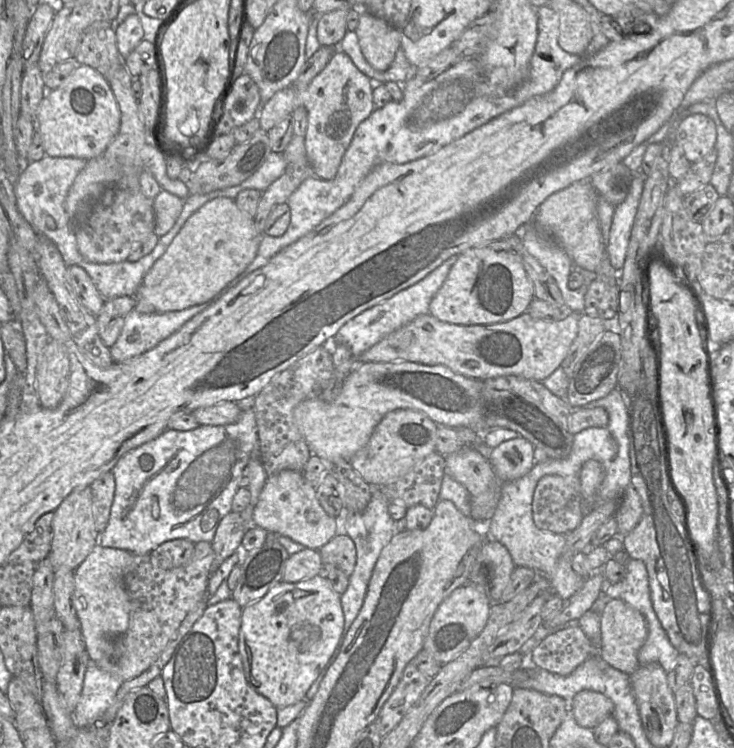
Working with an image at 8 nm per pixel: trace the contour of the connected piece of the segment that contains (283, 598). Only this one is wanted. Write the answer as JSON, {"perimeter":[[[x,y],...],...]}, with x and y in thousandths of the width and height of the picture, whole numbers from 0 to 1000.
{"perimeter":[[[443,769],[403,779],[381,778],[354,802],[330,814],[326,873],[339,916],[376,947],[414,936],[418,924],[458,872],[470,846],[469,832],[465,795],[455,790]]]}

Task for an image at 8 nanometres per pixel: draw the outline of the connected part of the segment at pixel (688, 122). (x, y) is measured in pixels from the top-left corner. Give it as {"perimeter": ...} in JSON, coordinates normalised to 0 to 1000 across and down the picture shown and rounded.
{"perimeter":[[[955,151],[932,154],[917,175],[917,191],[929,201],[941,219],[952,217],[962,210],[974,198],[975,187],[977,172],[974,163]]]}

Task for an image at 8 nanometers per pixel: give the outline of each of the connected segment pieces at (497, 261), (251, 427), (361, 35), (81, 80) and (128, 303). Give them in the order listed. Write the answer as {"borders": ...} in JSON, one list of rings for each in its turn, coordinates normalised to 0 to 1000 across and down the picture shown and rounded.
{"borders":[[[[661,328],[625,340],[605,378],[589,397],[583,417],[614,433],[668,434],[691,430],[715,418],[726,400],[725,377],[702,341],[676,338]]],[[[335,532],[320,537],[326,540],[326,543],[330,545],[330,549],[324,560],[315,567],[297,570],[271,568],[266,574],[256,576],[228,574],[211,587],[170,606],[161,615],[151,630],[157,640],[155,667],[146,703],[139,711],[135,713],[134,729],[168,734],[183,742],[196,742],[203,741],[221,726],[237,721],[257,722],[263,726],[270,726],[272,723],[287,726],[293,717],[298,698],[307,689],[316,683],[316,670],[324,654],[326,638],[331,627],[337,623],[337,619],[342,611],[342,603],[351,587],[349,559],[343,545],[343,533],[345,532]]],[[[493,15],[484,40],[492,70],[512,94],[527,94],[546,66],[546,43],[526,28]]],[[[108,87],[82,116],[61,126],[48,154],[48,175],[56,182],[63,209],[121,215],[143,203],[162,175],[163,162],[147,108],[132,94]]],[[[163,396],[143,402],[131,424],[134,445],[144,464],[157,460],[172,422],[184,413],[184,408],[181,396]]]]}

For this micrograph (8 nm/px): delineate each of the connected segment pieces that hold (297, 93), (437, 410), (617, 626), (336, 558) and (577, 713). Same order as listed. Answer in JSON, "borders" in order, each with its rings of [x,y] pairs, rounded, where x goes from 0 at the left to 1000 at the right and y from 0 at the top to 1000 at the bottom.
{"borders":[[[[458,67],[443,91],[414,120],[394,115],[377,122],[361,138],[351,158],[356,172],[365,176],[405,143],[416,143],[420,151],[416,198],[424,233],[440,241],[454,239],[486,170],[511,147],[510,115],[511,111],[484,88],[471,71]]],[[[561,483],[489,485],[473,501],[454,536],[425,532],[409,537],[401,547],[401,563],[425,608],[451,619],[477,616],[499,595],[522,556],[538,547],[569,548],[597,570],[636,571],[662,579],[655,512],[604,488]]],[[[846,801],[828,802],[817,816],[817,877],[835,893],[858,902],[869,889],[868,874],[881,852],[881,833],[876,822]]],[[[458,714],[433,735],[440,759],[455,755],[477,770],[485,753],[485,733],[480,721],[470,714]]],[[[796,922],[781,933],[778,949],[790,971],[808,976],[826,960],[835,957],[837,941],[820,926]]]]}

